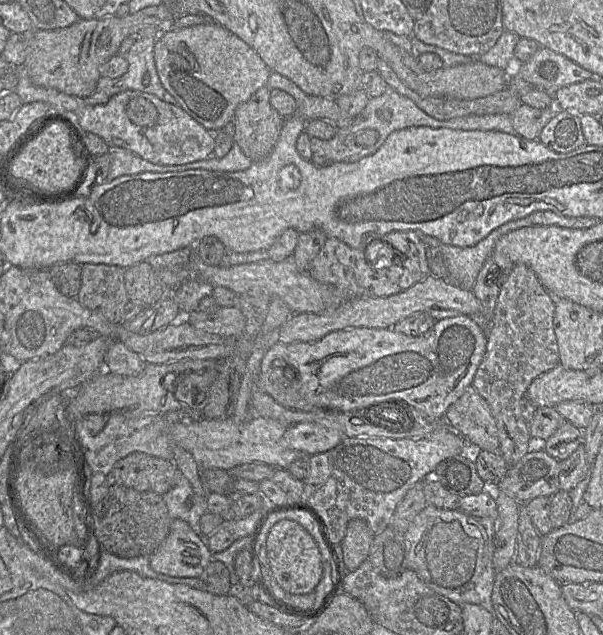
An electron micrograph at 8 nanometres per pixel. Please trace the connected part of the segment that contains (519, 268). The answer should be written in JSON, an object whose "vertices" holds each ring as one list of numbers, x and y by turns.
{"vertices":[[516,264,503,284,495,306,484,358,472,386,487,402,496,421,499,453,509,467,515,466,536,444,521,416,520,402,531,382,559,364,553,327,555,302,540,280,525,264]]}

